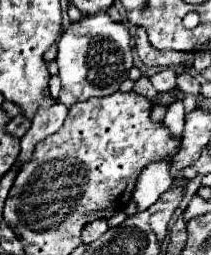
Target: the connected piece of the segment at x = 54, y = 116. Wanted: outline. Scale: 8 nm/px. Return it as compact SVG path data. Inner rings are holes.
M53 104L49 110L39 110L35 118L31 120L31 128L21 138L21 154L17 158L17 168L21 168L29 156L33 156L35 144L45 140L45 136L53 134L67 118L67 106L65 104Z

